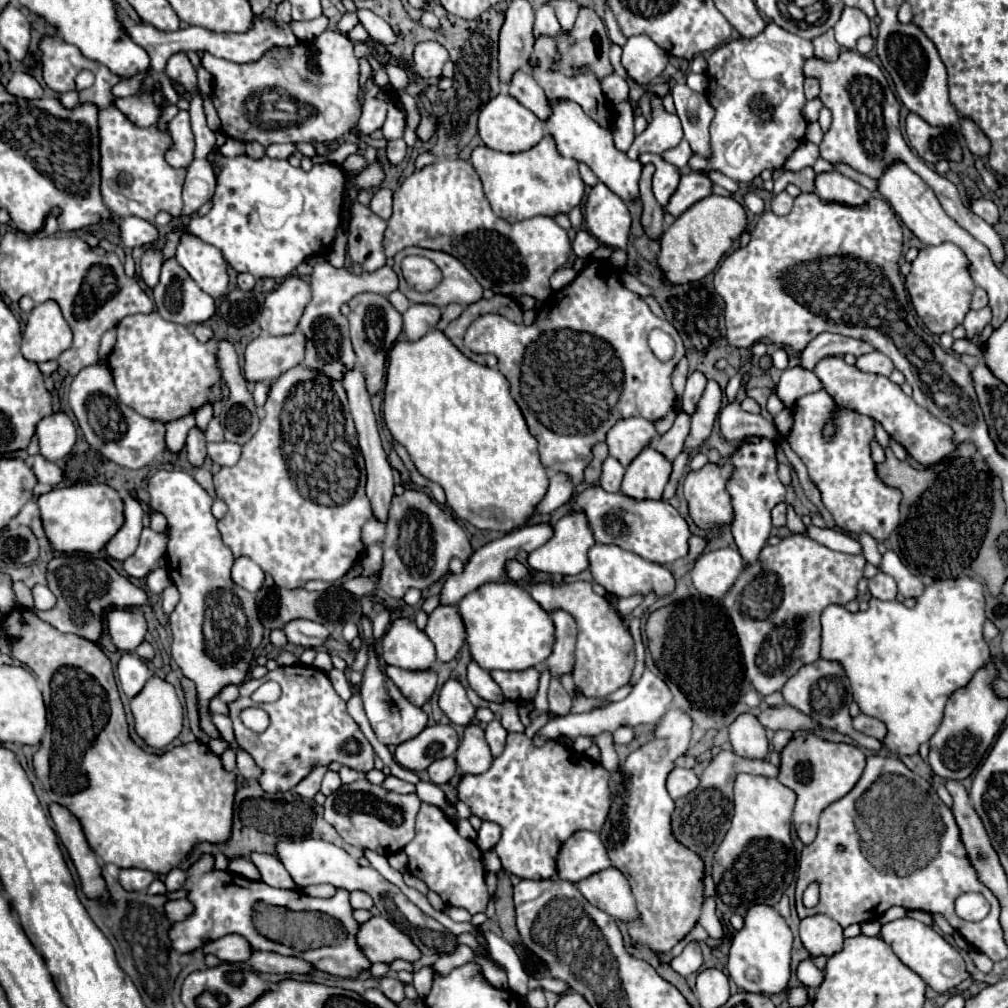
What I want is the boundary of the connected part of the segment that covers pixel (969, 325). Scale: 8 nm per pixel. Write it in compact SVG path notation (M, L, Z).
M989 307L979 309L979 311L969 311L965 315L965 321L963 321L963 327L967 333L965 337L971 339L971 337L979 335L985 329L985 325L989 325L989 321L991 321L991 309Z

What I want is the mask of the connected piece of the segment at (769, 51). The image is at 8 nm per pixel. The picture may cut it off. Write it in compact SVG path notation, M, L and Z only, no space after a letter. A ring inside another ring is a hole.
M767 23L765 31L753 39L735 39L729 41L721 47L717 47L711 57L707 59L709 69L709 89L707 89L707 99L715 107L715 119L711 121L711 145L713 153L709 159L693 155L689 161L689 171L681 175L679 187L663 207L665 213L671 213L673 217L679 217L683 211L687 211L693 203L701 201L703 197L711 195L711 181L703 175L703 171L723 171L727 177L735 181L749 183L753 181L763 169L777 169L781 163L803 143L805 139L805 119L801 117L801 107L805 105L805 95L803 95L803 73L801 65L805 57L813 55L813 43L809 39L797 37L793 33L785 33L779 25Z

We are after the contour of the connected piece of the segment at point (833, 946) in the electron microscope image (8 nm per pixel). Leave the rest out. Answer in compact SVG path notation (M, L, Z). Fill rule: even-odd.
M811 915L801 919L799 927L801 941L811 955L825 955L831 957L833 953L841 951L843 947L843 929L837 921L825 915Z

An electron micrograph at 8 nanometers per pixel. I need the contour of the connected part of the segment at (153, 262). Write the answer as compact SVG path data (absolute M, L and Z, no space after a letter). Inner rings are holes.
M147 249L141 259L141 277L149 289L153 289L159 283L161 275L161 253Z

